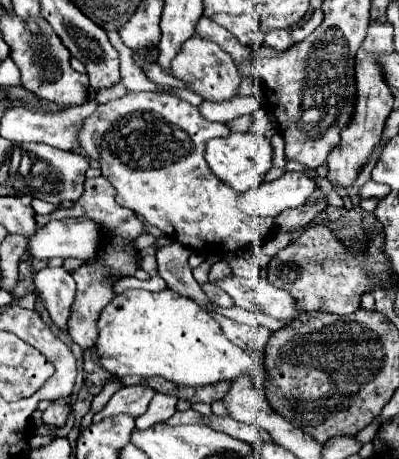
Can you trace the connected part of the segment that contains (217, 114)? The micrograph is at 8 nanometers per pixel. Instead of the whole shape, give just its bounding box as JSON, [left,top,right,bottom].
[199,97,257,123]

